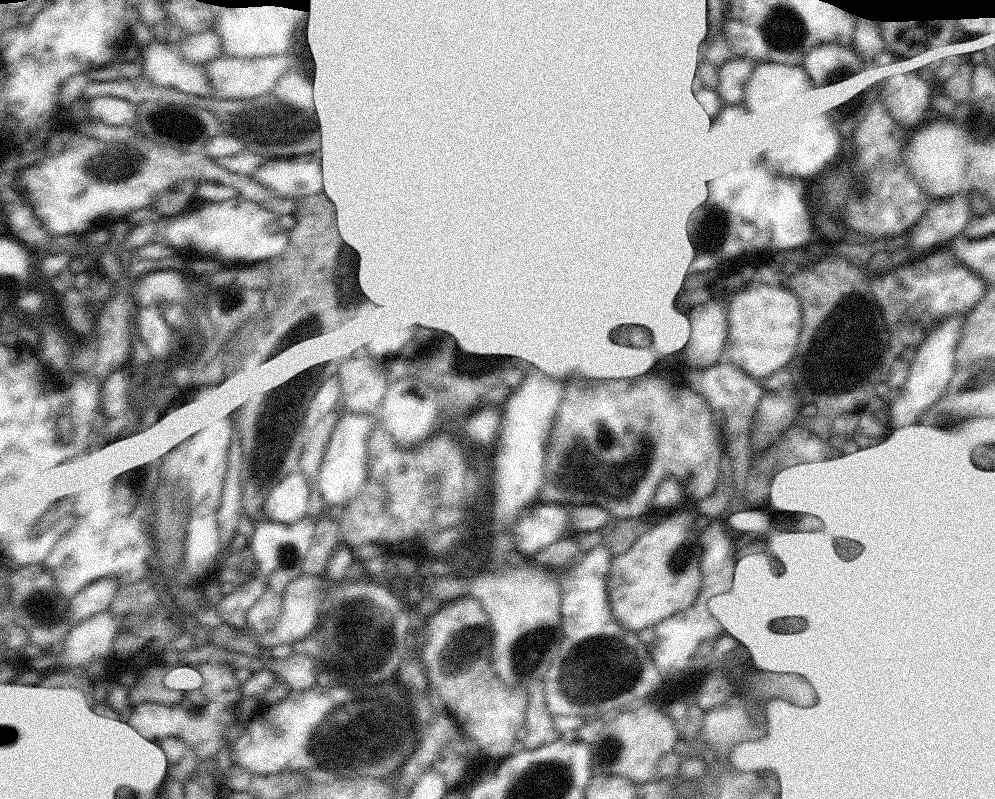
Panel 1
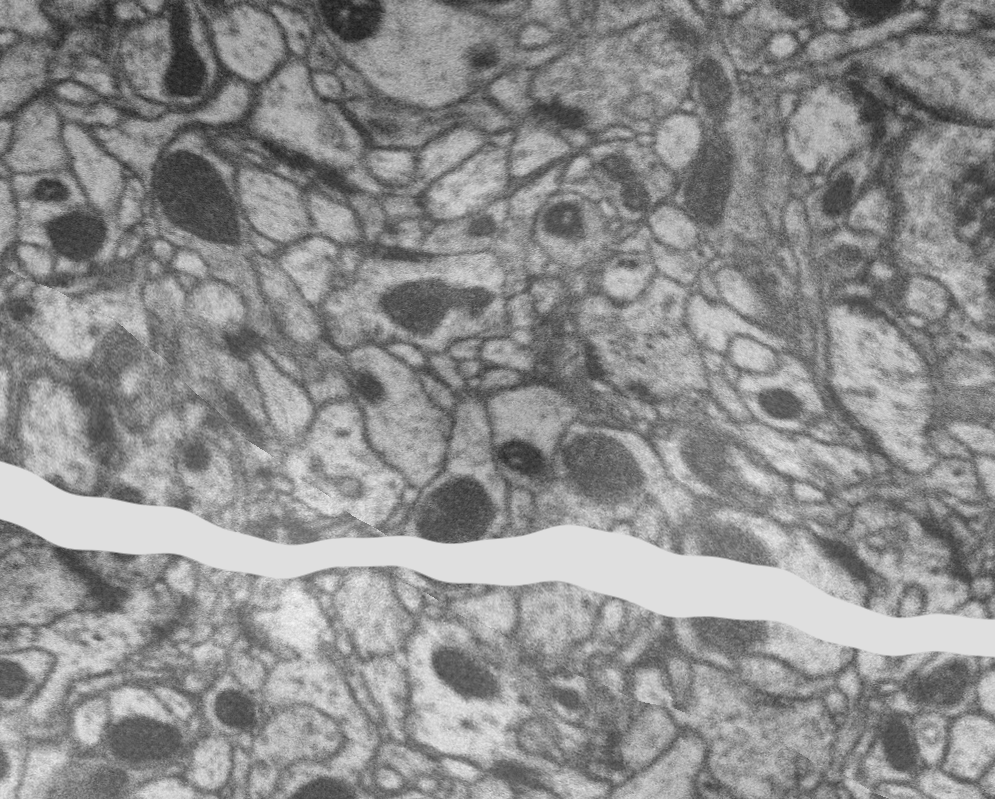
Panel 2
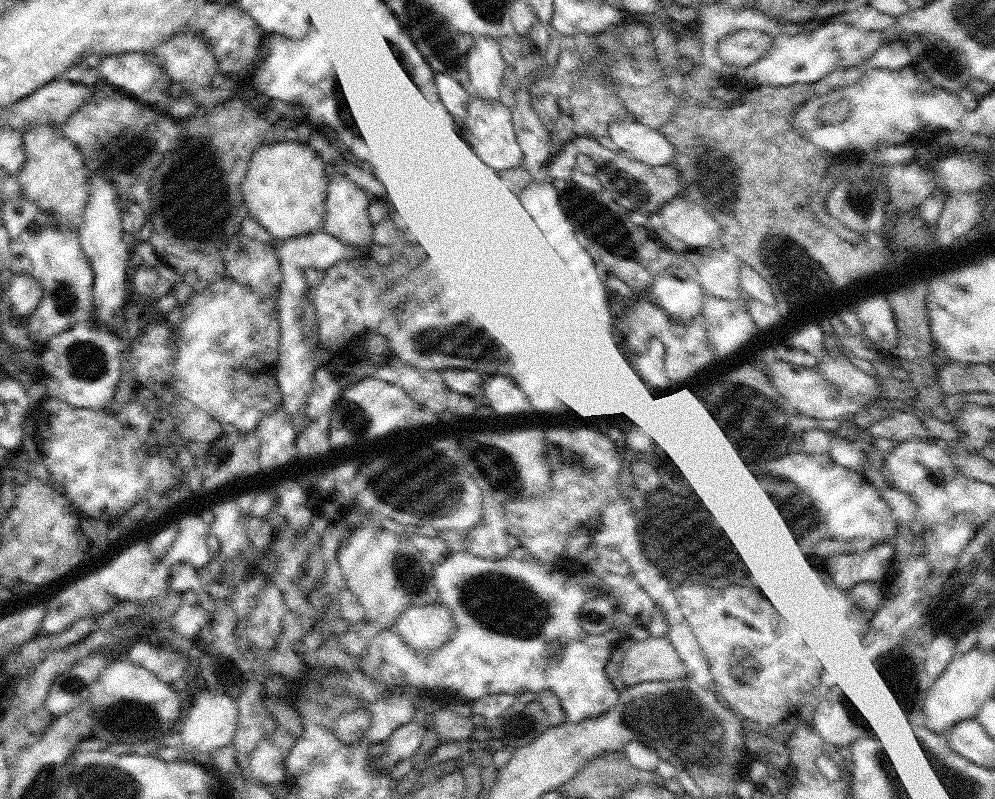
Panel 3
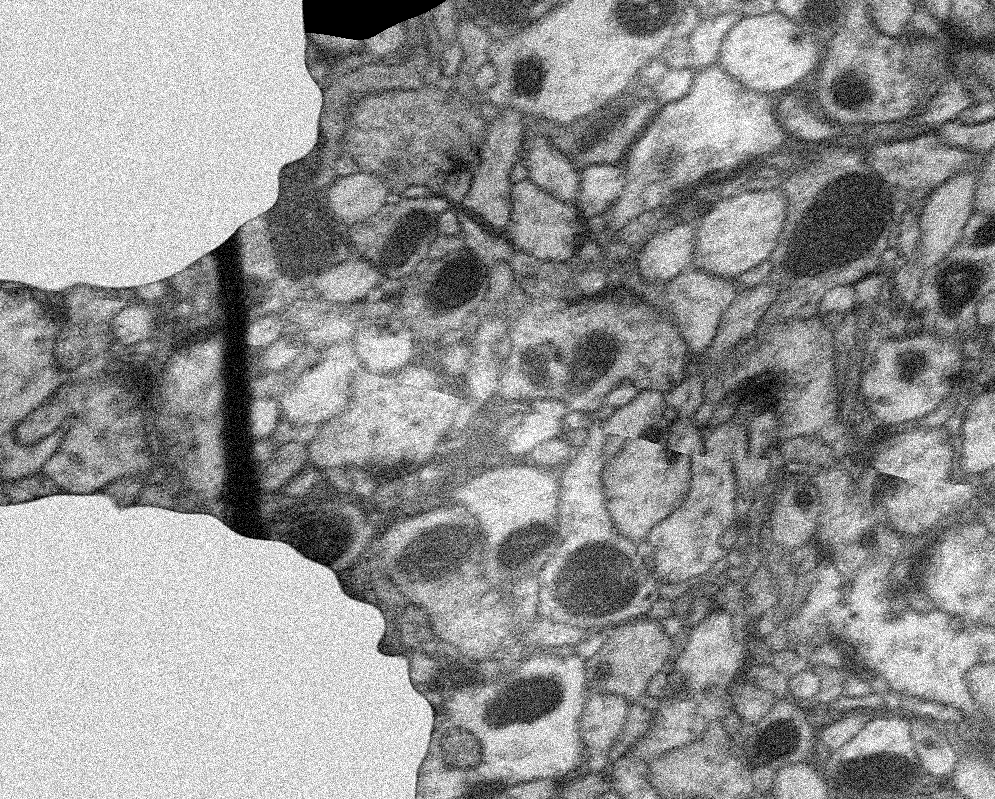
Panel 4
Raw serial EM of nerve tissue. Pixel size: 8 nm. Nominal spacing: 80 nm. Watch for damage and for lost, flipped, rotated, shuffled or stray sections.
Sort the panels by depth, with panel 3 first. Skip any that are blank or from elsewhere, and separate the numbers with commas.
3, 1, 4, 2

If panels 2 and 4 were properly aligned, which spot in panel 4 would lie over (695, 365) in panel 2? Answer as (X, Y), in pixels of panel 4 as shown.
(322, 440)

